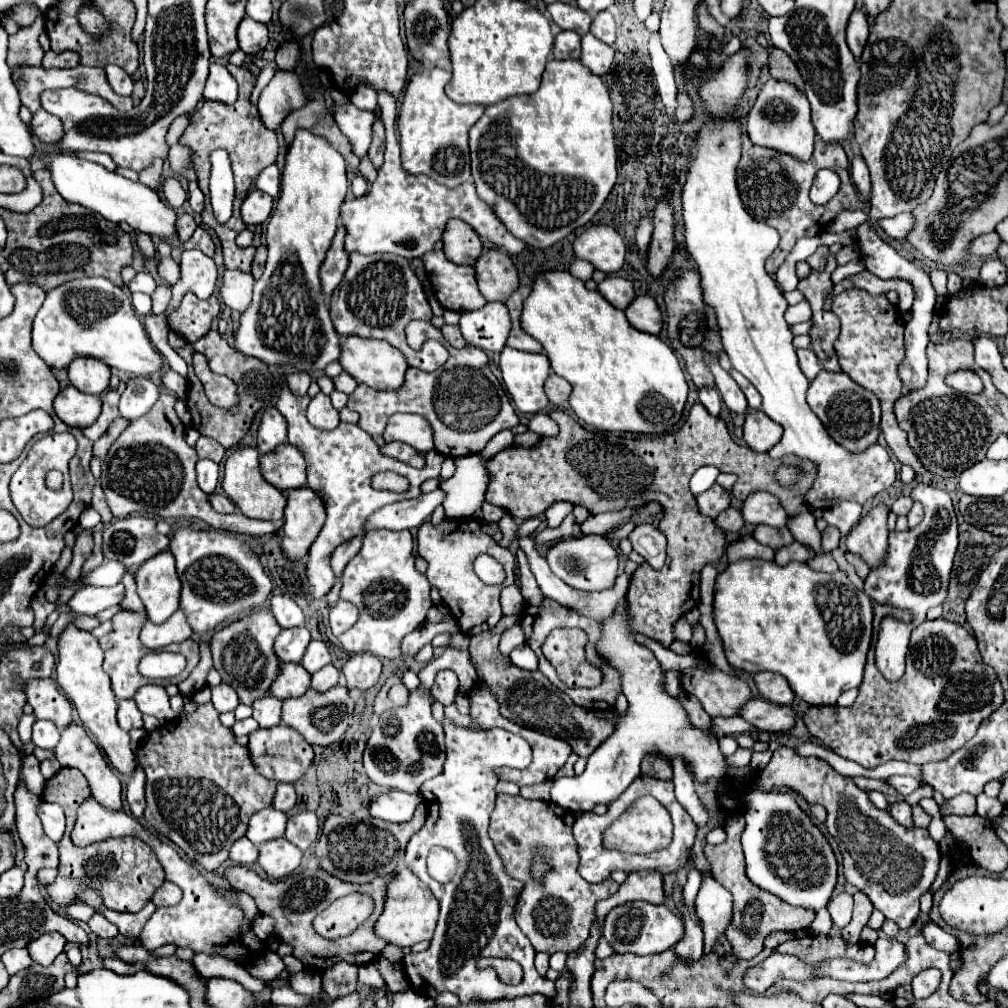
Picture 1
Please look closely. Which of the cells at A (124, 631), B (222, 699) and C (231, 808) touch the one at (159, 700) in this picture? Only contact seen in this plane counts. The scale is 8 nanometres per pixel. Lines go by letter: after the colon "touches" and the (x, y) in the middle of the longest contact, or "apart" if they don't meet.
A: touches (138, 689)
B: apart
C: touches (167, 721)

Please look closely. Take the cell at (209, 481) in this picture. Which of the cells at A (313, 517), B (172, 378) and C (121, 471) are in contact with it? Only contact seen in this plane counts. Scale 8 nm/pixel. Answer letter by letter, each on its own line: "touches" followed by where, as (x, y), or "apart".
A: apart
B: apart
C: touches (197, 481)

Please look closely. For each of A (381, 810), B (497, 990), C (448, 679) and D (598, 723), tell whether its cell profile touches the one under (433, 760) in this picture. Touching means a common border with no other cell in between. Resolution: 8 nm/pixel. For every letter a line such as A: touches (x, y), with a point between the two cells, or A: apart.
A: touches (401, 790)
B: touches (443, 759)
C: touches (452, 671)
D: touches (472, 664)

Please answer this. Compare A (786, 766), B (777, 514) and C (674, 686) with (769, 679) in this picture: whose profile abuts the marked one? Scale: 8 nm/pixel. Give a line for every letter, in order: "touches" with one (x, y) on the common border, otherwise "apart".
A: apart
B: apart
C: apart

